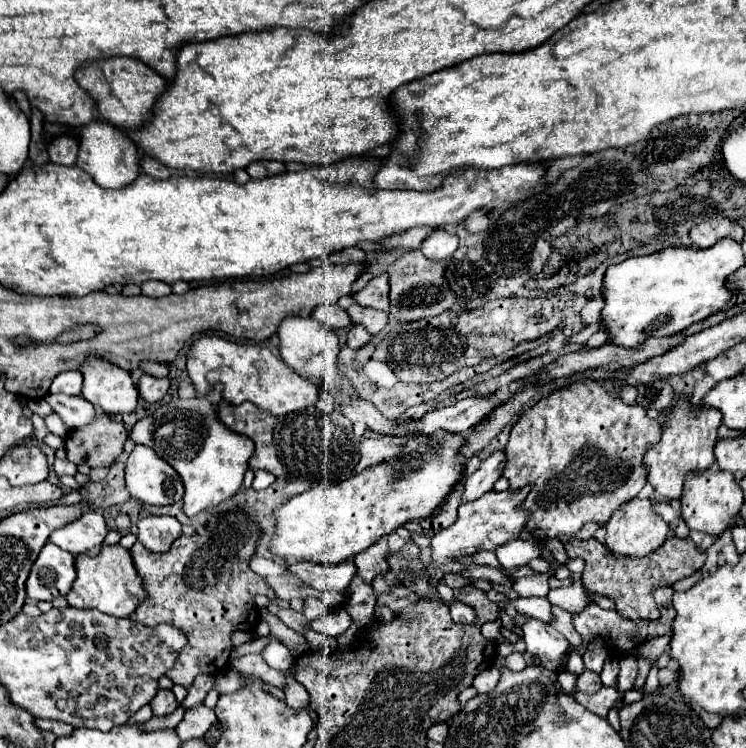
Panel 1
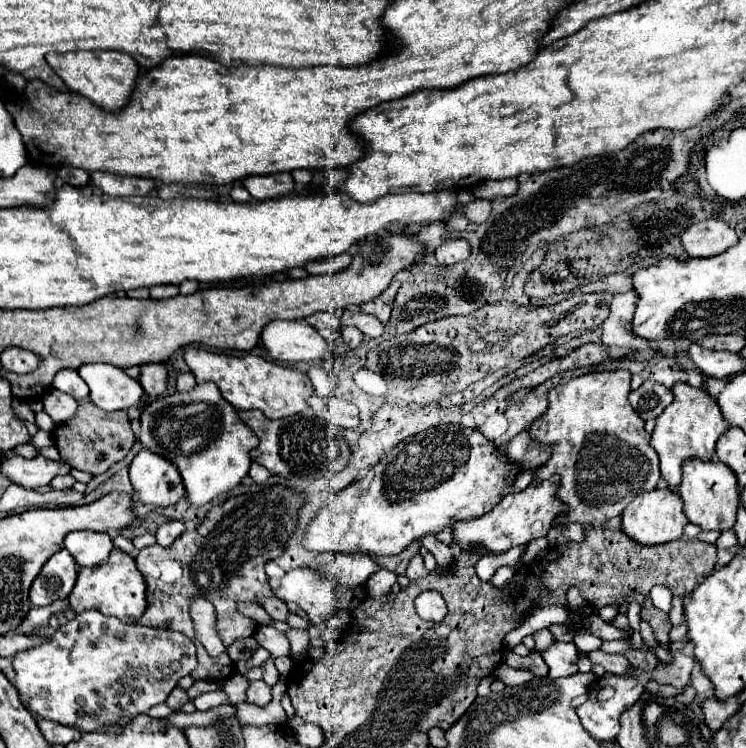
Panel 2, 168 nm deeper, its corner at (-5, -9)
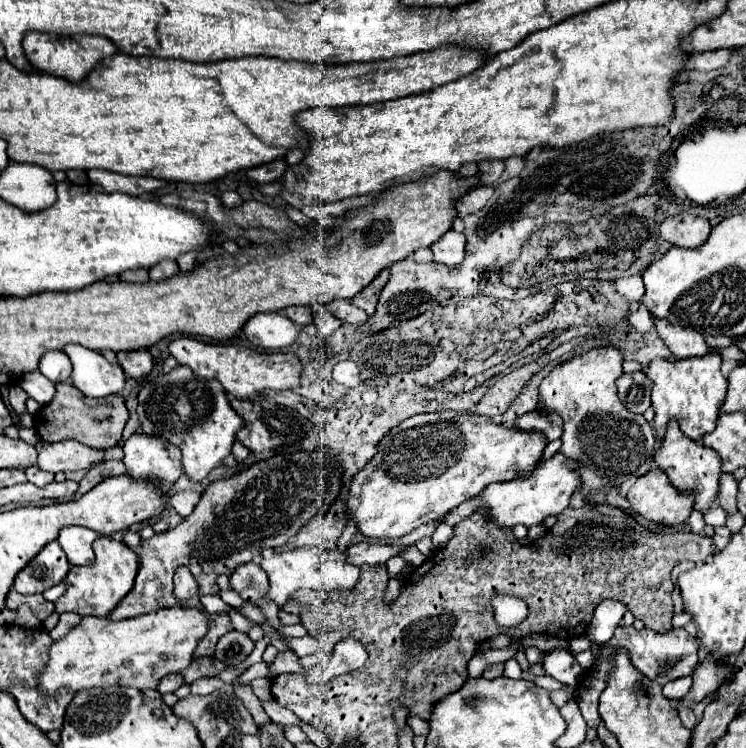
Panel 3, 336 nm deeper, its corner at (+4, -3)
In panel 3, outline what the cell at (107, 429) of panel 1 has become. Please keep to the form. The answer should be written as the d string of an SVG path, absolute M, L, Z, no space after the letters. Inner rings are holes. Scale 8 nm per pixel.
M70 382L56 384L54 400L34 414L34 428L44 442L78 440L84 446L96 450L108 450L112 448L112 444L116 446L126 422L128 422L128 410L124 406L122 396L106 396L102 400L90 400L88 396L82 396Z

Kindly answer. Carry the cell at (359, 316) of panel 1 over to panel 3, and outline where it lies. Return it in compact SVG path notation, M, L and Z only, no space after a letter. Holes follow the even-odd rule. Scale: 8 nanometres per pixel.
M334 300L330 304L326 304L326 308L336 316L340 318L342 322L348 322L348 324L364 324L368 320L366 312L362 312L360 308L354 308L354 304L348 300Z

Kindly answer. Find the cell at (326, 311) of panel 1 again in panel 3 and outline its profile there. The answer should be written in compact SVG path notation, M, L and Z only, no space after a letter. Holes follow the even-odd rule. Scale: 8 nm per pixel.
M290 306L290 308L284 310L284 314L286 314L298 328L302 328L302 326L306 326L306 324L310 324L310 322L314 320L314 312L312 312L310 306Z

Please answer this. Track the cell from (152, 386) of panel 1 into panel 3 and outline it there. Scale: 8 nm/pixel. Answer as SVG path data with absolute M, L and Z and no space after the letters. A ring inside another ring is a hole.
M136 350L136 352L118 352L118 362L124 368L126 376L130 378L144 378L152 372L154 362L152 354L148 350Z

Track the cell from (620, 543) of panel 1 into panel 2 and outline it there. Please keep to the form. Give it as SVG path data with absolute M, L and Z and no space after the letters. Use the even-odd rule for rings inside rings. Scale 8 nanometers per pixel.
M655 488L647 494L639 494L623 512L623 532L645 546L679 540L685 524L689 524L689 520L683 514L683 500L669 488Z

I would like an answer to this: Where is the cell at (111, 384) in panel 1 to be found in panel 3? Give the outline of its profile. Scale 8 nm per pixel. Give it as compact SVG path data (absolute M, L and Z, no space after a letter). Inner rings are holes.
M68 344L64 352L74 366L72 382L84 396L104 398L118 394L124 388L126 376L122 368L118 364L110 364L100 352L76 344Z

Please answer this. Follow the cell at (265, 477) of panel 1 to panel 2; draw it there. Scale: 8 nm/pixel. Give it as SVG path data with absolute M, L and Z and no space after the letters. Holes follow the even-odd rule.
M253 462L253 464L251 464L251 470L249 470L249 476L251 476L257 484L265 484L265 482L267 482L267 478L269 478L269 470L267 470L267 468L263 468L261 464Z

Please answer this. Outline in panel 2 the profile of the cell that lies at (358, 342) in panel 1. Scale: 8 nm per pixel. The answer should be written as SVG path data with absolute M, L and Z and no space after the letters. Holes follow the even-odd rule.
M341 326L341 338L349 348L357 348L365 336L361 330L355 330L355 326Z

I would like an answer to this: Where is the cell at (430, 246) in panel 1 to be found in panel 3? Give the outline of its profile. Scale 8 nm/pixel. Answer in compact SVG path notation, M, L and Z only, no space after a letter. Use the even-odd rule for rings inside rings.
M448 230L438 242L430 246L430 250L434 252L434 262L456 266L464 260L464 246L466 246L464 234Z

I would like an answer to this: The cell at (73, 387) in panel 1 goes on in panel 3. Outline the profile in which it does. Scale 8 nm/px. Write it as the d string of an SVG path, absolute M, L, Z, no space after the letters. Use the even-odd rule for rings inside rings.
M48 352L40 360L40 372L54 384L70 382L70 376L72 376L70 358L64 352Z

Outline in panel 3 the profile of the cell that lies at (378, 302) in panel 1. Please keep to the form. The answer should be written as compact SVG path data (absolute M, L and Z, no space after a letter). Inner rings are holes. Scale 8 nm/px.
M382 270L372 284L368 284L358 296L352 298L352 304L362 308L368 316L372 316L376 312L376 304L378 304L380 292L382 292L382 288L386 286L388 280L390 280L390 270Z

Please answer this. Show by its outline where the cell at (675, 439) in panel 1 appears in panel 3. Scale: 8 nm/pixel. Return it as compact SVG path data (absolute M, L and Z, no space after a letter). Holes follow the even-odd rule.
M710 352L706 356L690 358L690 360L676 360L676 362L652 360L646 374L654 382L652 408L656 412L654 430L658 440L664 438L670 420L676 420L680 424L682 434L688 436L690 440L700 440L706 432L716 428L720 404L728 390L728 382L720 372L718 352Z

